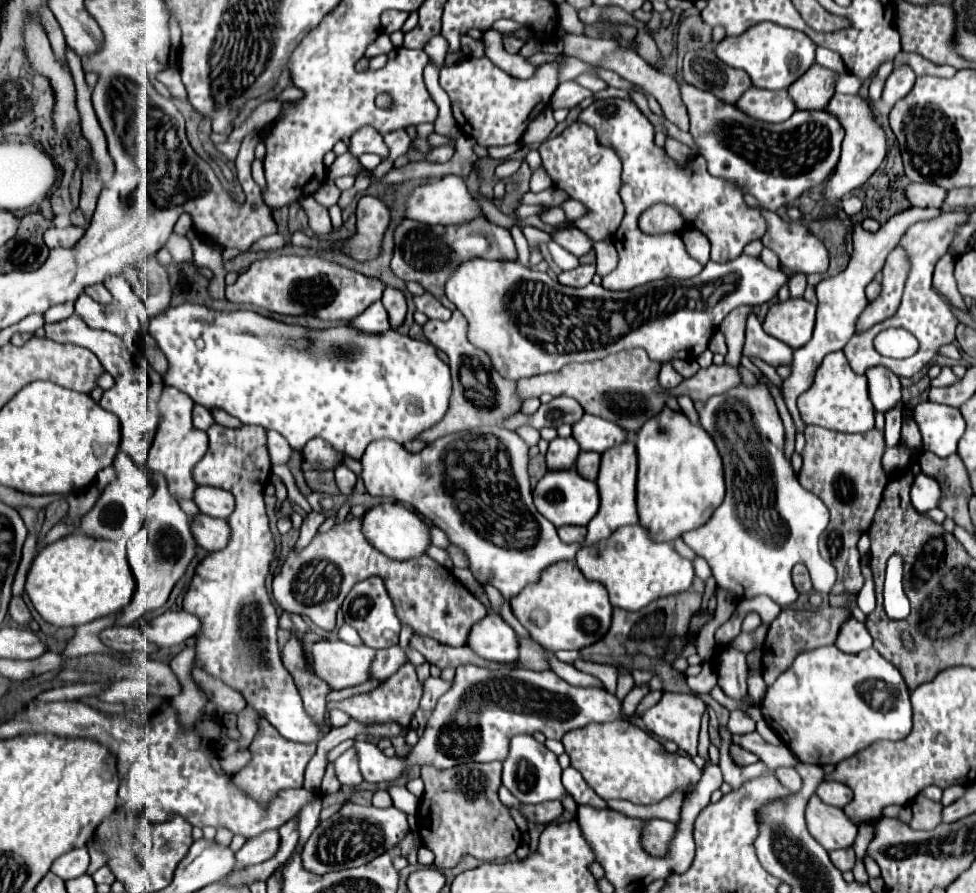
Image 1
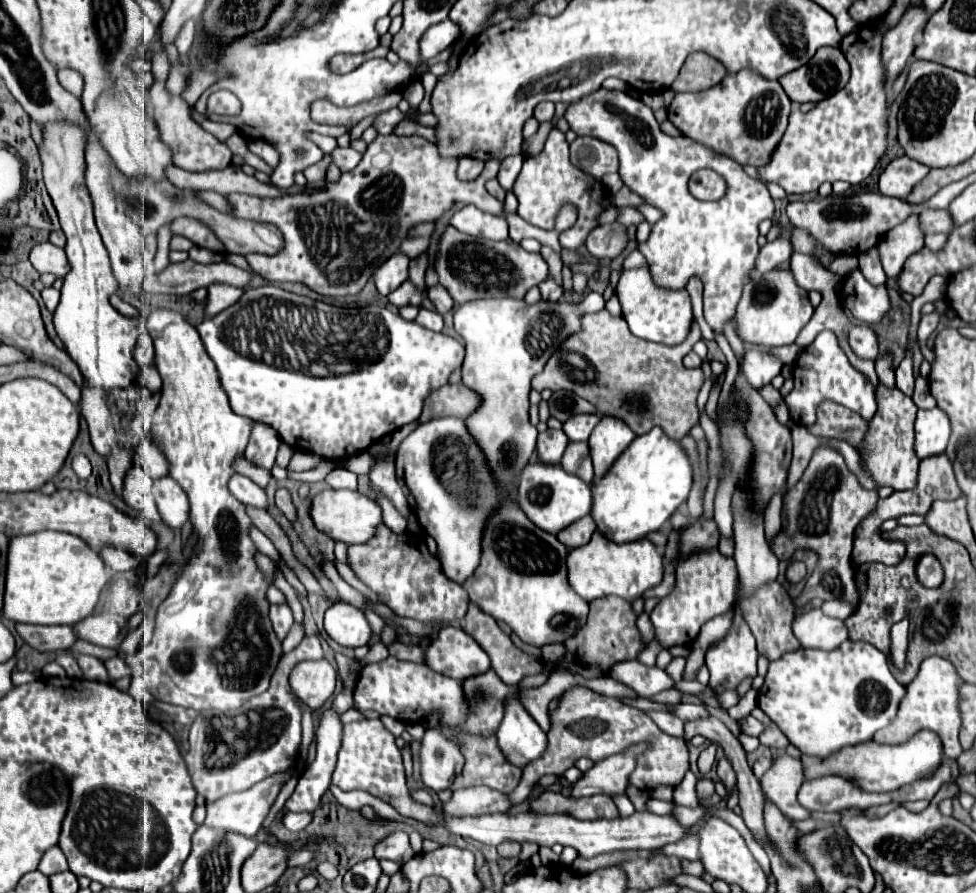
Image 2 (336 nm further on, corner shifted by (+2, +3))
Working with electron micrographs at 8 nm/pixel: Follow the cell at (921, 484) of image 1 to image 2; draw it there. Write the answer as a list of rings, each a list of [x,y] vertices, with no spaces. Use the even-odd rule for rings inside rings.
[[[879,382],[877,386],[877,412],[867,426],[867,438],[857,448],[865,470],[869,470],[875,486],[891,486],[893,490],[913,490],[917,484],[919,458],[913,450],[913,422],[917,414],[915,402],[905,396],[899,388],[887,388]]]

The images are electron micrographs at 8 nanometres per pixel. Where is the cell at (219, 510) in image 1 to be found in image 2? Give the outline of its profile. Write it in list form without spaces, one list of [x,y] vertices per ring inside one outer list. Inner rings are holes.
[[[143,440],[135,446],[135,464],[139,464],[147,476],[159,478],[167,474],[167,460],[151,440]]]

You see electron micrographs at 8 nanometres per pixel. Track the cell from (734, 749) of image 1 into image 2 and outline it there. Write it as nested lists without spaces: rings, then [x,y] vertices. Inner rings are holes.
[[[727,758],[719,760],[719,764],[717,764],[717,776],[725,784],[727,792],[731,792],[735,788],[735,772],[733,772],[733,768],[731,768],[731,764],[729,764]]]

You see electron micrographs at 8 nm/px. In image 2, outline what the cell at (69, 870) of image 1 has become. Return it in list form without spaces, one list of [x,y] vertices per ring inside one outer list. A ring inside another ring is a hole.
[[[53,846],[51,850],[45,850],[45,854],[43,854],[37,870],[39,870],[41,874],[45,874],[45,876],[51,876],[51,874],[57,874],[57,872],[69,870],[67,858],[65,858],[63,850],[61,850],[59,846]]]

